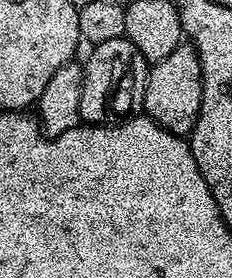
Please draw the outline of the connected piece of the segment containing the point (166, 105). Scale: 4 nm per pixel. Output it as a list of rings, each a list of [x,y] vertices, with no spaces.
[[[181,44],[165,60],[154,63],[147,76],[142,113],[170,134],[190,135],[197,124],[203,103],[203,65],[190,44]]]

